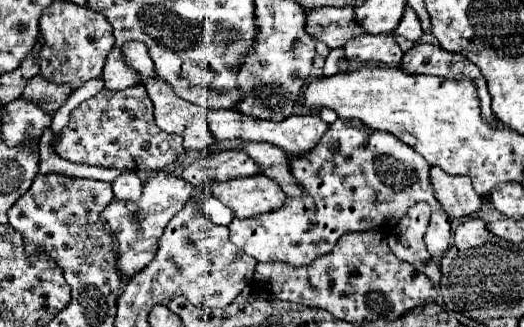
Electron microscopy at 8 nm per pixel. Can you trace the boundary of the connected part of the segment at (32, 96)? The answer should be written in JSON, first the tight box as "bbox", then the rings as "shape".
{"bbox":[21,73,77,117],"shape":[[[39,73],[31,81],[27,81],[21,97],[25,101],[31,101],[31,103],[39,105],[47,115],[53,117],[53,113],[59,111],[67,103],[67,97],[71,97],[71,93],[75,89],[77,87],[73,87],[73,85],[59,85],[55,81],[47,81]]]}

